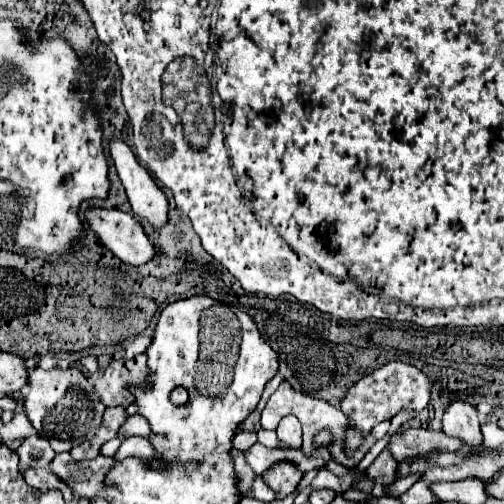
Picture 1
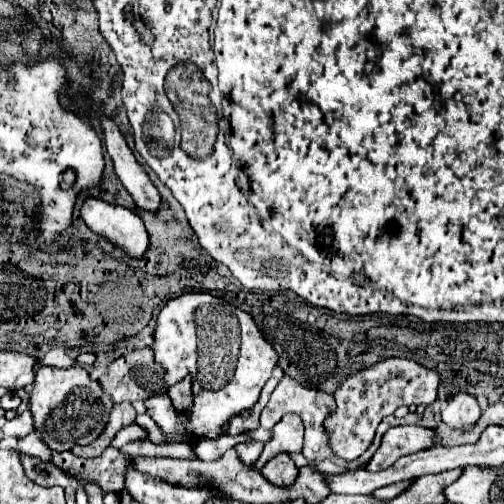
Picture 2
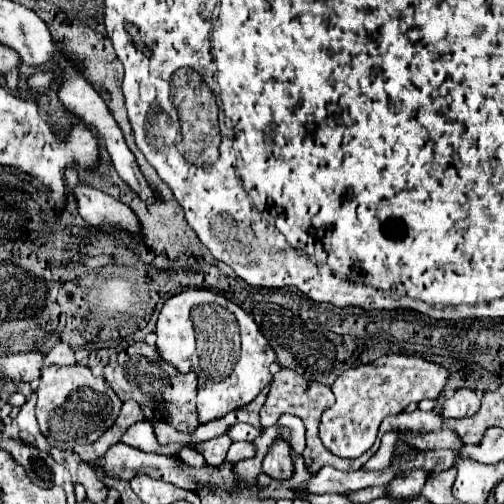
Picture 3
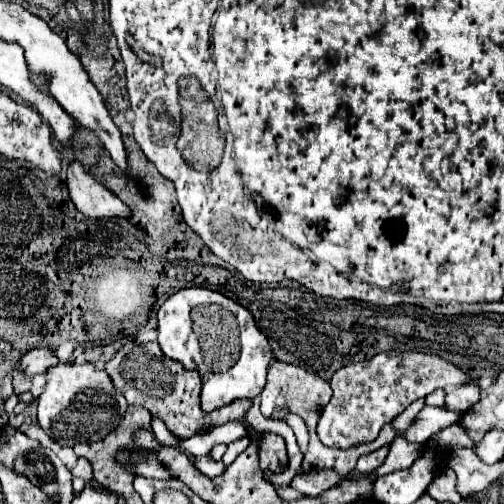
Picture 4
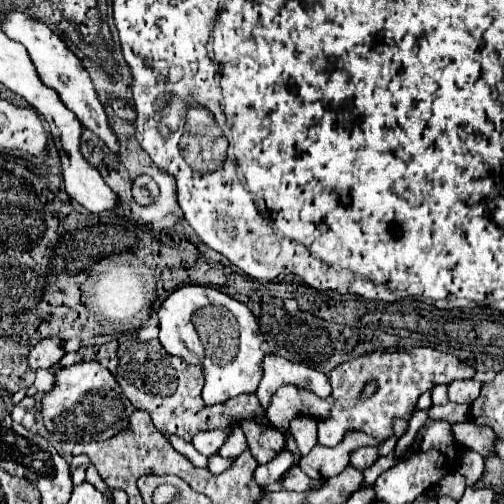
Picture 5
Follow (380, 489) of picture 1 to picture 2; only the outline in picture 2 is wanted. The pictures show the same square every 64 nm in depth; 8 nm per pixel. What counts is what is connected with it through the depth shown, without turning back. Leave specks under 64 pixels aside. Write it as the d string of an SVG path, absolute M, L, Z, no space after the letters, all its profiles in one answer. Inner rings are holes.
M396 426L390 428L384 438L380 448L376 450L376 454L372 456L372 460L368 462L368 470L370 472L378 472L378 470L386 470L390 468L400 456L418 452L422 448L432 446L432 430L428 428L420 428L420 426Z

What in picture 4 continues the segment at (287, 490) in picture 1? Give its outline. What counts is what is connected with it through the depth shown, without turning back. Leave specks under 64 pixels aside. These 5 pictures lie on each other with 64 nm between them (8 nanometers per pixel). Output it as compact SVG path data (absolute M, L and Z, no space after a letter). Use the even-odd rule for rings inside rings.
M264 434L262 446L260 446L260 468L280 474L284 468L288 468L288 456L286 456L286 444L284 438L278 434Z

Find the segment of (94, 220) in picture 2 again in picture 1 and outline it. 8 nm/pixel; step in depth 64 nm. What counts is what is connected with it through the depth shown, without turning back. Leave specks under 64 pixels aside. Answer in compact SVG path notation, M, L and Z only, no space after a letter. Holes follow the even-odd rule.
M90 208L86 212L86 220L98 238L122 262L130 266L142 266L154 258L154 244L148 240L142 224L132 214L120 210Z

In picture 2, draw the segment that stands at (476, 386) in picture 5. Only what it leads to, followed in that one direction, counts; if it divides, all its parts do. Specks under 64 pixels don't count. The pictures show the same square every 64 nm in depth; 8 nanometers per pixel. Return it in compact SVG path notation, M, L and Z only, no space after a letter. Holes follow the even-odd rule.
M460 392L454 398L450 398L442 408L442 422L456 430L468 430L476 420L480 418L480 406L478 400Z

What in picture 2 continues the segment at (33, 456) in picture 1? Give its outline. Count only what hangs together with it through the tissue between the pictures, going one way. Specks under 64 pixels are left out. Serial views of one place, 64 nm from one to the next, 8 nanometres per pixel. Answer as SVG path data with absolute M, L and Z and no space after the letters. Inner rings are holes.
M28 434L22 440L18 440L16 450L20 454L28 454L28 456L34 456L34 458L44 458L44 460L50 460L52 458L50 448L36 434Z

